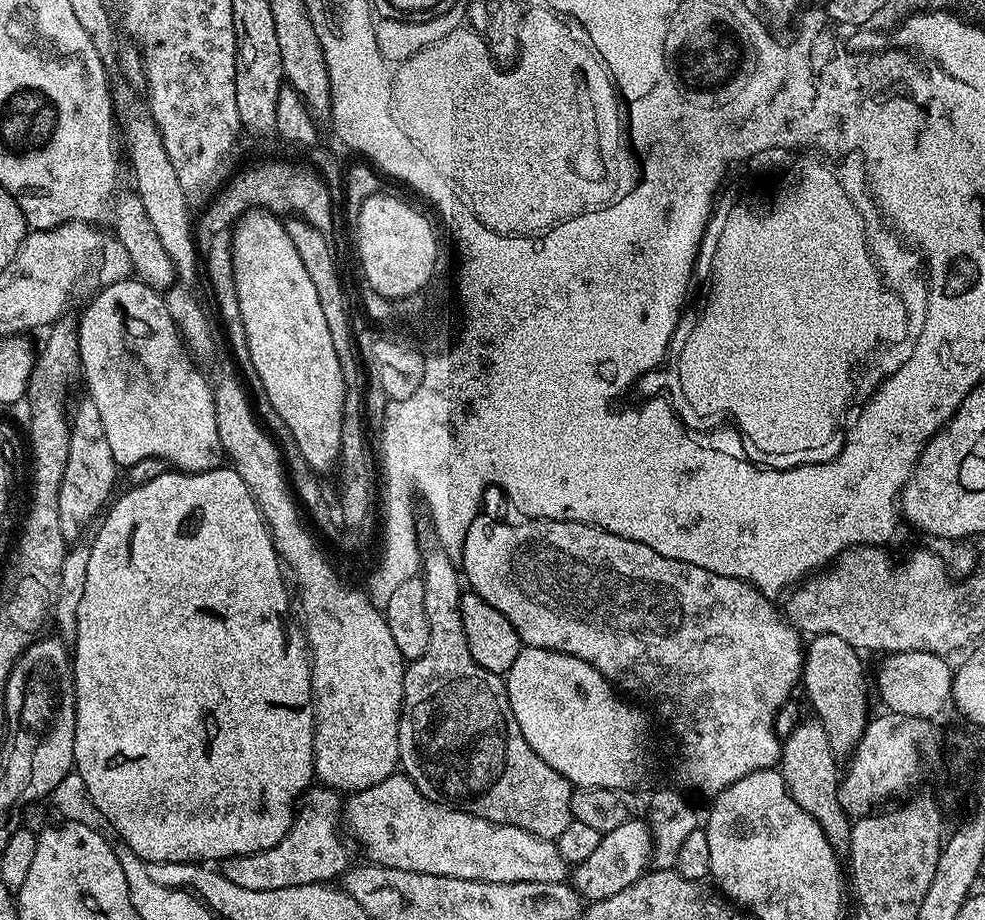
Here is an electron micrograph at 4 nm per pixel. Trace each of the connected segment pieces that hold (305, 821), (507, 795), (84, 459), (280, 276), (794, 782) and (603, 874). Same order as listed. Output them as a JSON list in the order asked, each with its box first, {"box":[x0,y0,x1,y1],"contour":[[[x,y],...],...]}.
[{"box":[218,786,350,890],"contour":[[[316,786],[311,789],[307,800],[308,805],[305,808],[303,805],[293,816],[290,830],[282,838],[282,842],[270,846],[270,850],[231,856],[219,865],[218,871],[221,876],[226,878],[226,882],[234,882],[234,886],[242,886],[242,890],[282,890],[283,888],[302,886],[303,884],[324,884],[325,882],[335,881],[332,880],[335,876],[336,879],[343,877],[350,867],[350,861],[348,861],[348,848],[344,845],[345,837],[338,827],[342,820],[341,793],[331,788]]]},{"box":[400,551,573,842],"contour":[[[425,551],[422,556],[422,579],[424,589],[426,590],[426,622],[430,625],[430,642],[426,646],[426,654],[422,658],[411,661],[404,669],[404,706],[400,710],[400,763],[403,775],[409,776],[416,783],[416,789],[428,800],[435,804],[447,804],[450,808],[457,808],[463,812],[474,814],[478,818],[486,818],[495,824],[509,824],[518,826],[535,836],[541,836],[543,840],[555,842],[570,826],[573,820],[570,810],[570,798],[572,797],[573,785],[558,770],[550,770],[534,750],[522,738],[522,730],[518,730],[518,722],[514,718],[514,710],[510,710],[510,698],[508,697],[507,683],[501,677],[495,676],[490,670],[478,666],[470,654],[470,646],[466,642],[466,630],[462,630],[462,610],[460,609],[460,597],[462,595],[462,576],[454,565],[453,557],[445,554],[443,551],[436,552]]]},{"box":[58,398,118,542],"contour":[[[84,398],[70,416],[70,454],[66,458],[66,474],[62,474],[62,486],[58,490],[58,523],[62,526],[62,538],[66,542],[79,541],[84,527],[105,511],[117,491],[116,472],[118,465],[110,450],[106,430],[102,427],[98,406],[91,398]]]},{"box":[230,207,344,474],"contour":[[[258,207],[245,211],[230,232],[230,259],[234,286],[238,290],[238,310],[242,336],[249,348],[250,362],[262,378],[262,390],[270,398],[270,406],[278,410],[282,422],[294,434],[302,458],[317,474],[325,474],[337,467],[342,446],[342,422],[344,421],[344,375],[338,362],[338,350],[334,350],[334,338],[330,338],[330,326],[326,326],[318,293],[310,279],[309,271],[298,256],[298,249],[290,240],[281,217]]]},{"box":[778,718,853,850],"contour":[[[815,718],[801,719],[789,736],[783,737],[780,750],[780,762],[778,771],[784,776],[788,784],[788,792],[822,826],[826,838],[837,850],[847,849],[852,833],[853,821],[842,810],[842,802],[838,798],[840,781],[842,779],[841,769],[838,767],[838,758],[830,750],[830,738],[826,738],[824,725]]]},{"box":[570,818,652,901],"contour":[[[630,818],[622,822],[622,826],[601,835],[590,858],[571,869],[570,884],[585,901],[605,900],[618,894],[618,890],[626,890],[626,886],[638,882],[638,878],[644,875],[651,863],[652,832],[643,819]]]}]

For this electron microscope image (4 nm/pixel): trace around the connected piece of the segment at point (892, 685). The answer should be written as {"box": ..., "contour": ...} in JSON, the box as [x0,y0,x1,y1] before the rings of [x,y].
{"box":[876,652,954,720],"contour":[[[893,652],[885,660],[888,661],[876,680],[880,683],[880,700],[887,711],[932,720],[944,707],[949,707],[954,668],[945,657],[929,652]]]}

